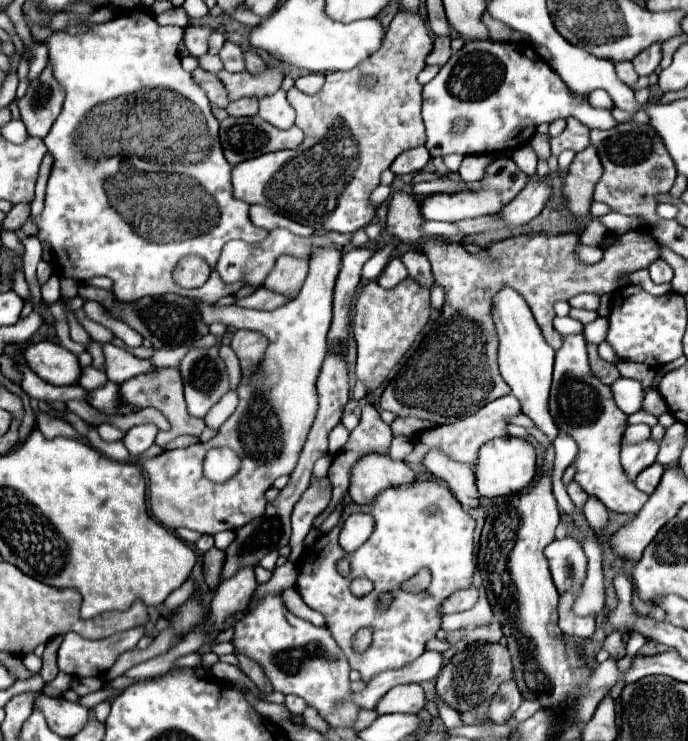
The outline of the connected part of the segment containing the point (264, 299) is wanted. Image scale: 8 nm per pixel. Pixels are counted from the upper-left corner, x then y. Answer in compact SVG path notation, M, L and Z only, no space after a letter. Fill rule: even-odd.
M258 287L252 295L248 295L244 299L238 299L236 305L248 307L248 309L266 309L266 311L270 311L270 309L276 309L280 305L286 305L286 301L288 299L284 299L282 295L272 293L272 291L264 289L264 287Z

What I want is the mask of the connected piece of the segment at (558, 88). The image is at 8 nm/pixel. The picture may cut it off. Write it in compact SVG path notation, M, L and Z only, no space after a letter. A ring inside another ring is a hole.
M466 41L464 47L440 67L438 75L422 89L422 117L426 123L426 149L432 157L450 153L488 155L526 145L540 123L578 117L590 129L612 129L616 119L608 109L594 109L582 97L570 97L566 83L550 69L528 41L494 43ZM466 119L468 127L456 131L454 121Z

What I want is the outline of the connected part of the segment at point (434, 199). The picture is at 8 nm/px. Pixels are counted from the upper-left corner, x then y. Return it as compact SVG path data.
M498 157L486 171L486 177L482 179L480 191L464 191L464 193L434 193L420 199L420 215L424 221L462 221L472 219L480 215L494 215L504 207L508 201L512 201L526 185L528 175L524 175L516 163L510 157Z

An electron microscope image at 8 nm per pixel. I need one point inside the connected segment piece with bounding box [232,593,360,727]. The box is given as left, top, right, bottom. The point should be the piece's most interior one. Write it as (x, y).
(299, 658)

